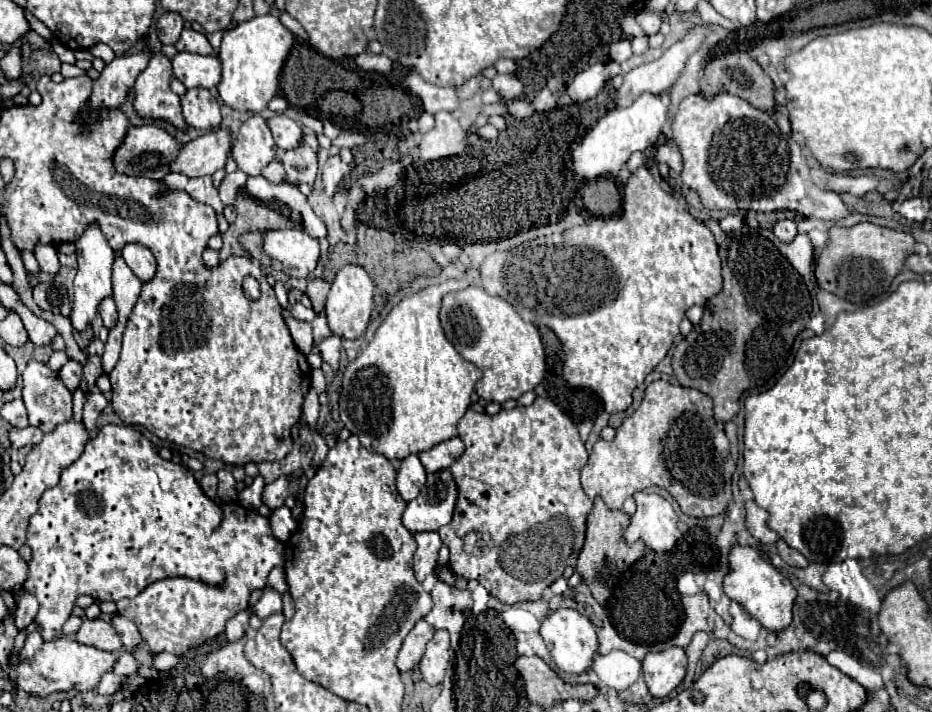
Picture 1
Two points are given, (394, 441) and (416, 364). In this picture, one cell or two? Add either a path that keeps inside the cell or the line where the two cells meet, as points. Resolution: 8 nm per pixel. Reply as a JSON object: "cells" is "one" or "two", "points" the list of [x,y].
{"cells":"one","points":[[395,443],[396,403]]}

